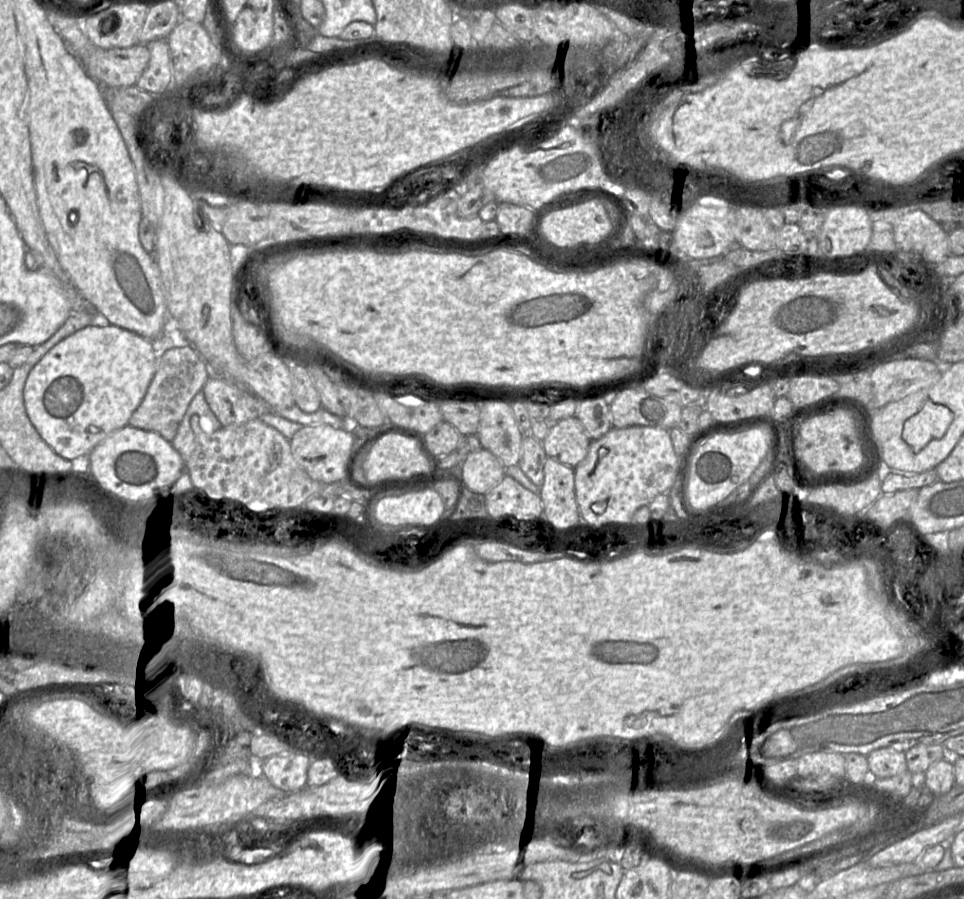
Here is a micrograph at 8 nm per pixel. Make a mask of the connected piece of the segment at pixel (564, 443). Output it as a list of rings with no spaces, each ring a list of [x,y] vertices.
[[[571,416],[551,423],[541,442],[548,457],[574,468],[586,457],[591,439],[581,422]]]

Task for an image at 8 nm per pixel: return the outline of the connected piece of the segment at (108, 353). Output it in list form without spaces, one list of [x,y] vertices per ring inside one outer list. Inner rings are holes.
[[[87,326],[53,346],[30,371],[23,392],[26,413],[41,438],[66,460],[88,456],[107,436],[127,426],[157,369],[153,342],[124,328]]]

